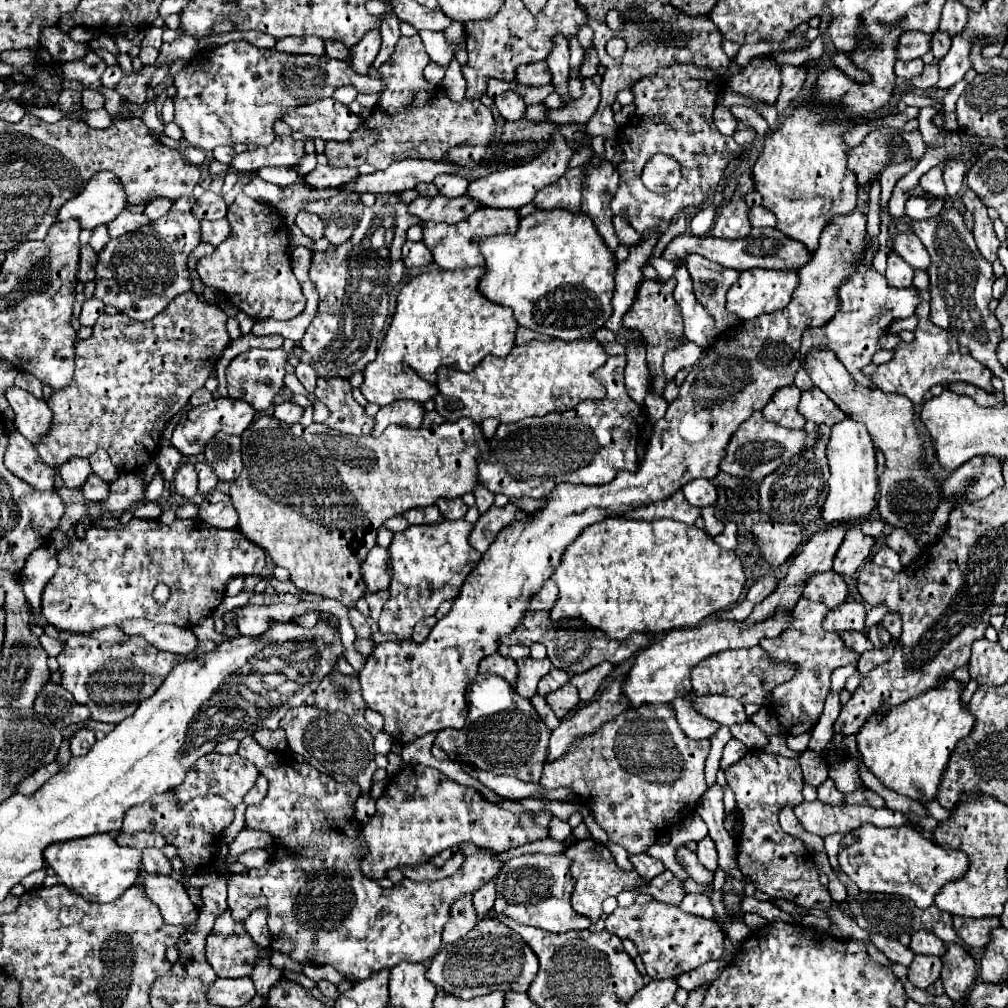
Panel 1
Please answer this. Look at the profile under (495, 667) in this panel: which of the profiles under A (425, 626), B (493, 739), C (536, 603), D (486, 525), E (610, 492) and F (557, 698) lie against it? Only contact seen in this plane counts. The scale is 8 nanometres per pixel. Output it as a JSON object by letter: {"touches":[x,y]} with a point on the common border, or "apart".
{"A":"apart","B":{"touches":[497,675]},"C":"apart","D":"apart","E":{"touches":[484,657]},"F":"apart"}

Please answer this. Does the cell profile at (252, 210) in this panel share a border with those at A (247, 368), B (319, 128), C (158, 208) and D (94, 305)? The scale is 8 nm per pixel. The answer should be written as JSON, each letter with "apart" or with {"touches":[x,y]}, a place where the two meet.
{"A":"apart","B":"apart","C":"apart","D":"apart"}

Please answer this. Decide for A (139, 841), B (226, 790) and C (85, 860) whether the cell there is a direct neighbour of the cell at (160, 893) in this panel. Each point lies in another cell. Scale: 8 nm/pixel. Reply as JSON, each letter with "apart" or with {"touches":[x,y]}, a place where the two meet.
{"A":"apart","B":"apart","C":{"touches":[138,877]}}

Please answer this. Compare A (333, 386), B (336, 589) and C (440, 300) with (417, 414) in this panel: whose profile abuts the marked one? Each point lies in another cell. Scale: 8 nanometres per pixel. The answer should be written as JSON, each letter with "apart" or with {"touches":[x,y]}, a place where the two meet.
{"A":{"touches":[373,425]},"B":{"touches":[397,425]},"C":{"touches":[402,399]}}

